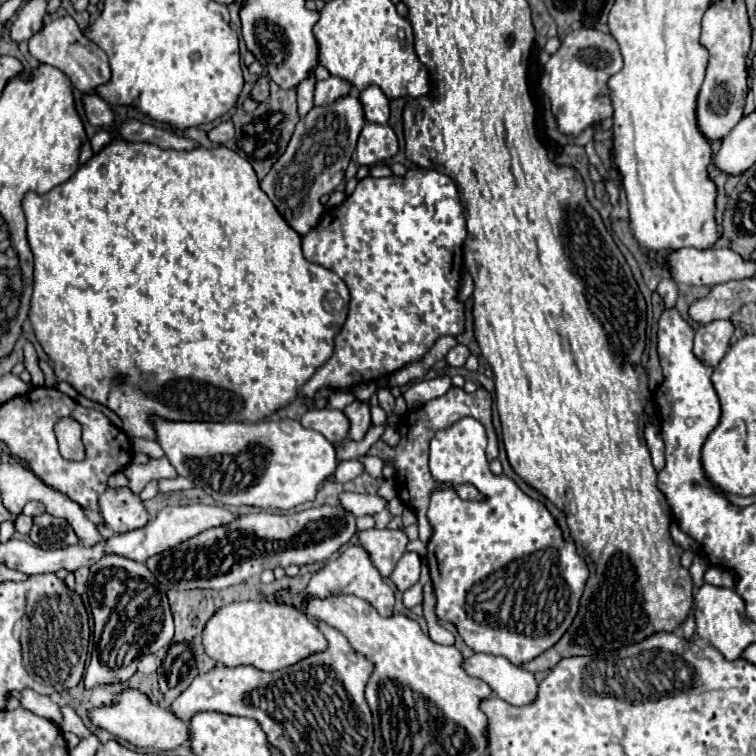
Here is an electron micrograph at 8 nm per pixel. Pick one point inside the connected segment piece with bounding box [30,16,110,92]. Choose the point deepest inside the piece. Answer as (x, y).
(62, 44)

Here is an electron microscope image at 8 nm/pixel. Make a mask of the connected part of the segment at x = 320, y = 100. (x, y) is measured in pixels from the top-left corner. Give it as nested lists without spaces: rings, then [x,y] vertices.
[[[330,76],[326,80],[316,82],[316,90],[314,90],[314,104],[318,106],[326,106],[332,104],[336,98],[348,94],[352,90],[352,86],[348,86],[348,82],[344,82],[342,78]]]

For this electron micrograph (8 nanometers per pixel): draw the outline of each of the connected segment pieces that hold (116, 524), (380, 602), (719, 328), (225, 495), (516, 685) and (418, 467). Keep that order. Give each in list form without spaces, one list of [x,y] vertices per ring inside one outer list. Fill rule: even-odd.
[[[108,488],[100,496],[100,512],[104,516],[104,522],[116,534],[144,528],[150,522],[140,496],[132,494],[128,488]]]
[[[350,542],[336,560],[332,558],[322,570],[318,570],[312,576],[312,580],[310,580],[308,588],[306,588],[306,594],[318,596],[318,598],[326,598],[326,596],[332,596],[332,594],[354,594],[354,596],[364,598],[366,602],[370,602],[382,616],[392,614],[392,608],[394,608],[392,590],[382,580],[382,576],[376,570],[376,566],[372,564],[370,554],[366,552],[366,548],[360,546],[358,542]]]
[[[714,320],[708,324],[702,324],[696,330],[696,340],[694,340],[694,352],[698,358],[704,358],[710,366],[716,366],[720,358],[724,358],[730,338],[734,334],[734,324],[730,320]]]
[[[150,416],[156,432],[156,442],[162,446],[166,458],[176,472],[192,480],[198,488],[208,492],[216,502],[226,506],[256,506],[264,510],[290,510],[298,504],[314,500],[318,486],[332,476],[338,460],[334,444],[316,430],[304,428],[298,420],[264,420],[256,424],[244,422],[180,422],[162,416]]]
[[[472,654],[470,658],[464,658],[462,668],[470,676],[484,680],[492,688],[492,692],[508,704],[524,706],[536,698],[538,684],[534,680],[534,674],[520,666],[514,666],[506,658]]]
[[[452,386],[444,396],[434,398],[428,404],[424,404],[422,408],[418,408],[416,414],[414,414],[414,410],[404,414],[404,418],[398,422],[400,442],[396,446],[388,446],[386,442],[380,440],[368,450],[368,456],[378,456],[378,458],[382,458],[384,464],[390,464],[394,468],[398,496],[402,498],[402,502],[406,506],[414,508],[416,514],[418,514],[418,530],[420,530],[420,540],[422,542],[428,542],[430,536],[432,536],[432,524],[428,522],[428,516],[426,516],[430,496],[442,486],[442,482],[434,480],[430,470],[428,470],[428,444],[430,444],[430,440],[434,438],[436,432],[450,428],[452,424],[456,424],[458,420],[462,420],[466,416],[476,418],[486,428],[486,436],[488,436],[486,456],[488,456],[488,462],[496,460],[498,458],[498,438],[496,438],[496,432],[494,432],[494,426],[492,426],[492,398],[484,388],[478,388],[474,394],[468,394],[462,388]]]

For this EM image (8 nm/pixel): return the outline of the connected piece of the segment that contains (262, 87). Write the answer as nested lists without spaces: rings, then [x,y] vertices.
[[[260,76],[260,80],[254,84],[254,88],[252,88],[252,92],[250,92],[250,98],[252,100],[256,100],[256,102],[264,102],[266,98],[268,98],[268,76]]]

